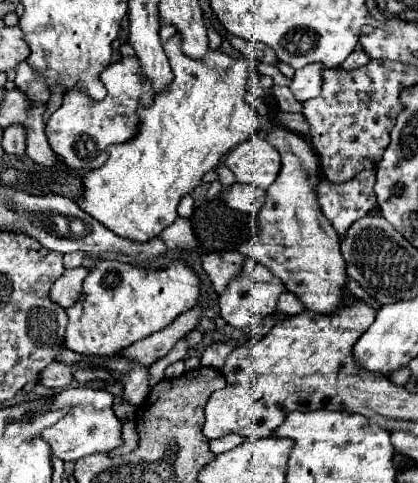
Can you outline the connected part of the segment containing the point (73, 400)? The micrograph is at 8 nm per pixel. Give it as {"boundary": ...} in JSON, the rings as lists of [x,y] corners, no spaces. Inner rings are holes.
{"boundary":[[[62,389],[56,391],[52,397],[52,409],[68,409],[68,413],[52,427],[42,431],[42,439],[50,443],[52,455],[56,455],[62,461],[78,461],[84,455],[90,453],[110,453],[118,445],[122,445],[120,433],[122,433],[122,423],[112,411],[112,395],[108,391],[96,391],[96,389]]]}

